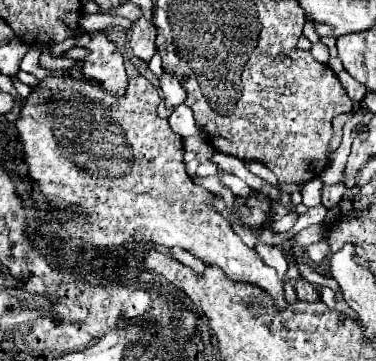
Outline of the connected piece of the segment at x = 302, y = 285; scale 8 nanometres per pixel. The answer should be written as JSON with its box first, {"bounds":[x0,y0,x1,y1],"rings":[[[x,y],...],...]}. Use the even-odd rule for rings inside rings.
{"bounds":[296,280,322,302],"rings":[[[306,280],[296,284],[296,292],[298,292],[298,298],[306,300],[306,302],[318,302],[318,300],[322,300],[320,294],[316,292],[316,288],[310,282],[306,282]]]}

